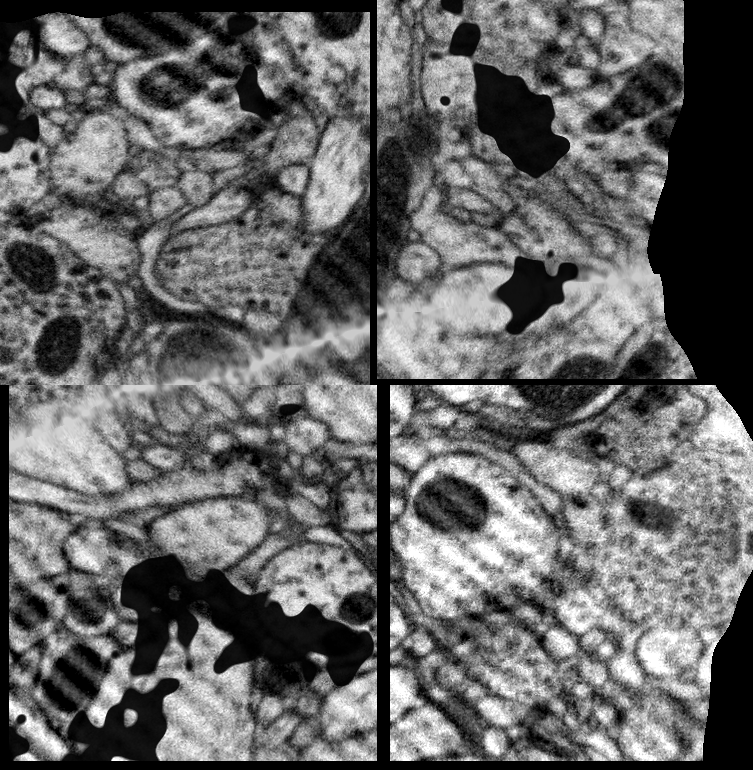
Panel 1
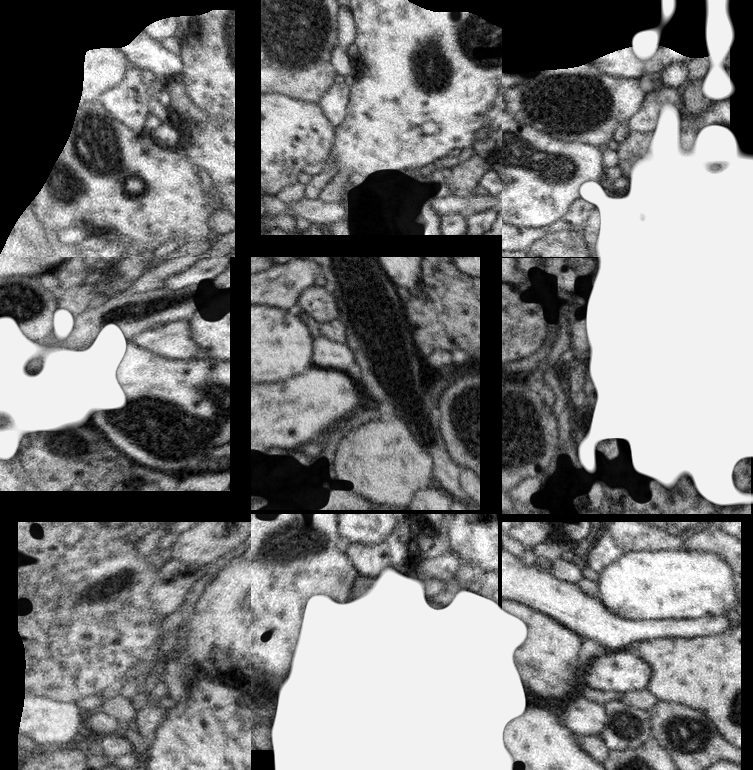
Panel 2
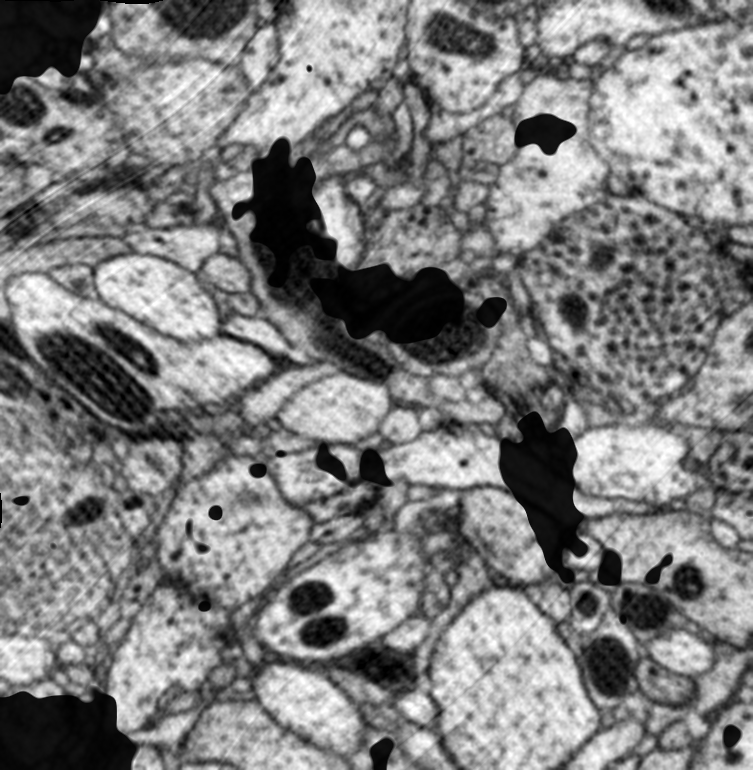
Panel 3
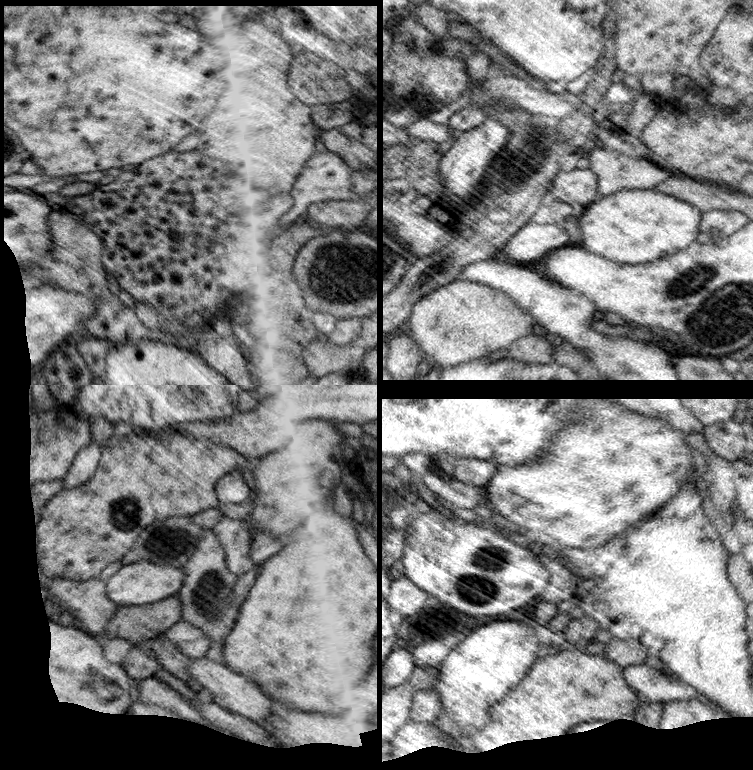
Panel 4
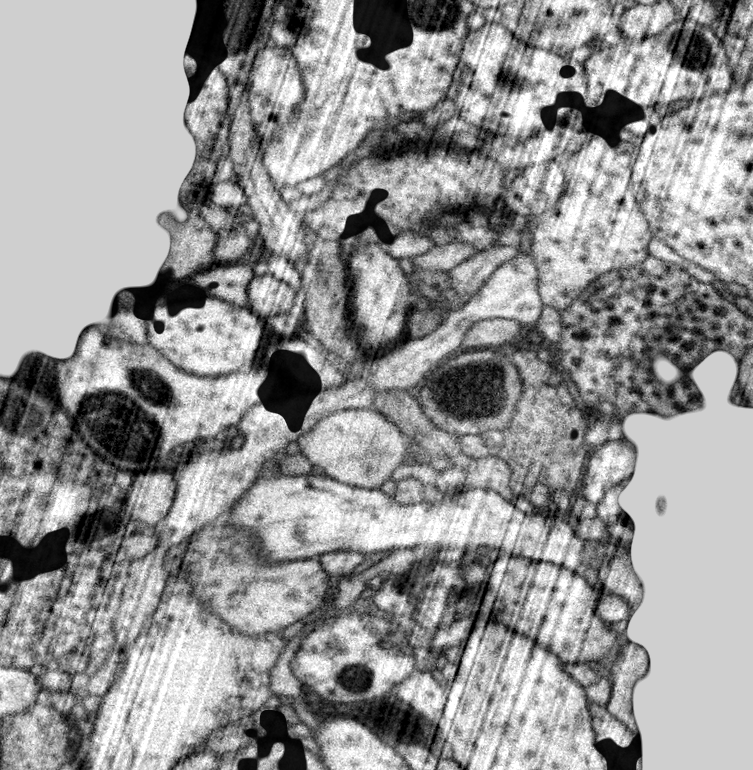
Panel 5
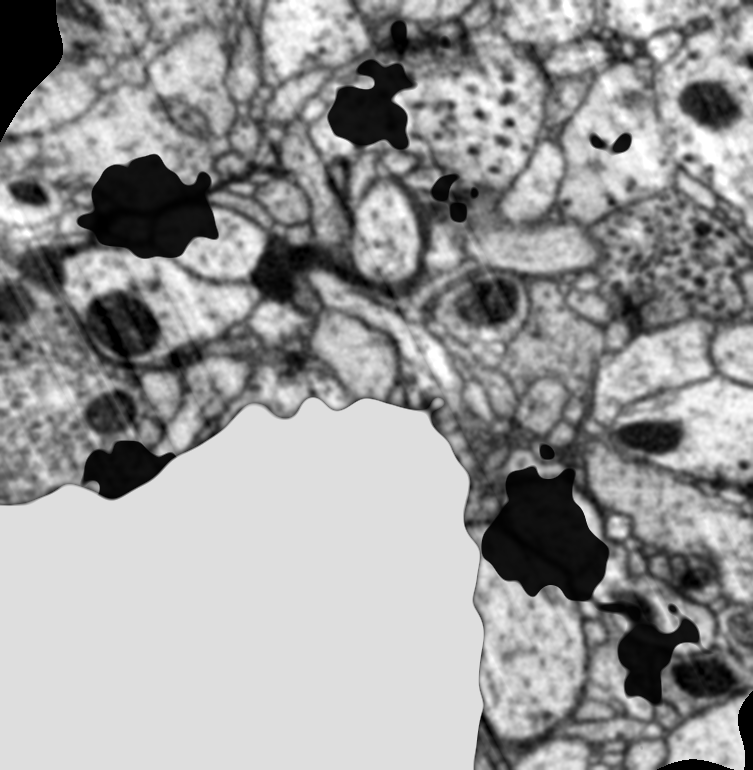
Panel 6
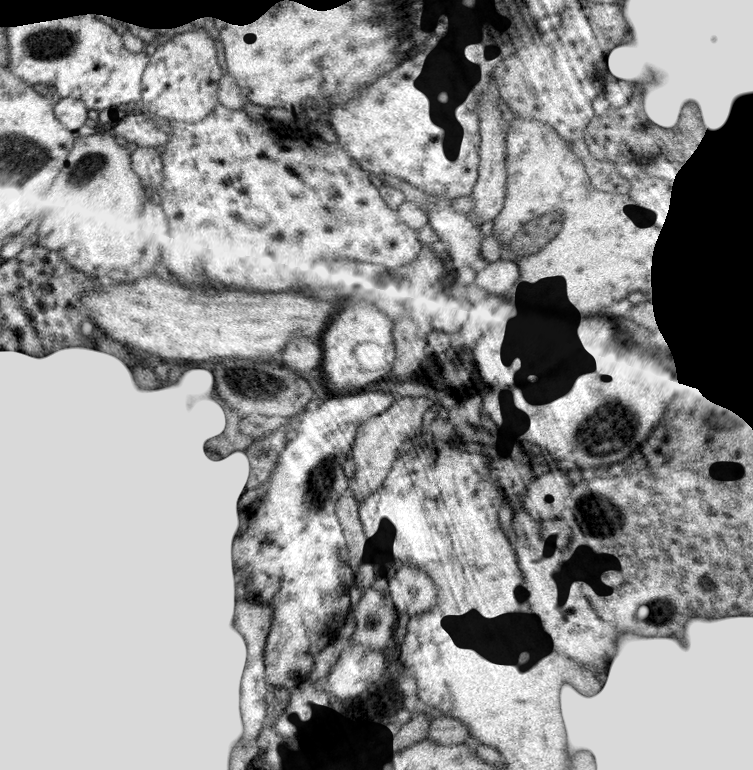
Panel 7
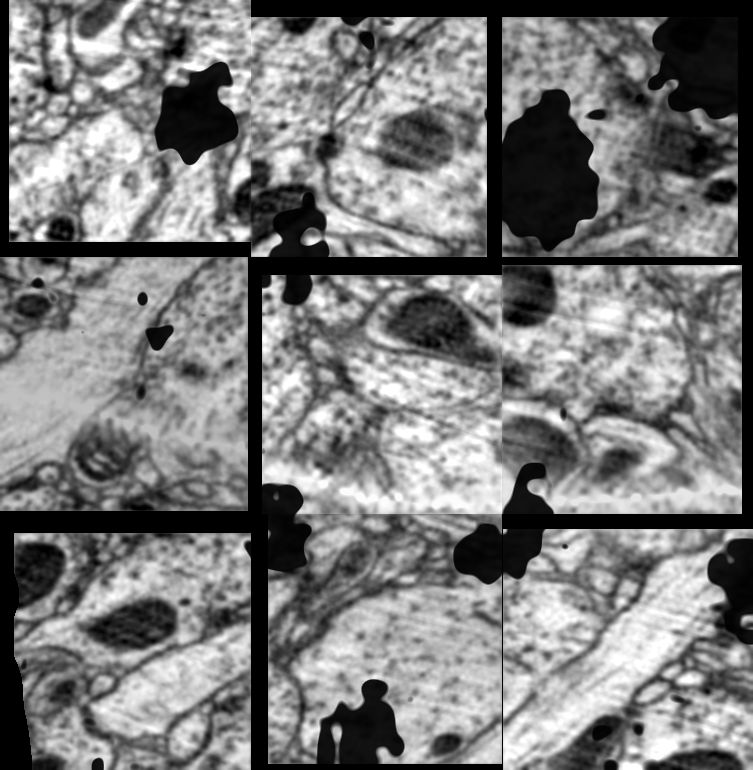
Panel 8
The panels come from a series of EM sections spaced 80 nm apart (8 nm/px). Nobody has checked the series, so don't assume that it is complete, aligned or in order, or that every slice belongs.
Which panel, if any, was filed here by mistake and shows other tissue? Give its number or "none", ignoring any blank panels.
8

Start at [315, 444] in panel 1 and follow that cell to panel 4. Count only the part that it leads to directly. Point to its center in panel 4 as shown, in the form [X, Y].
[402, 355]

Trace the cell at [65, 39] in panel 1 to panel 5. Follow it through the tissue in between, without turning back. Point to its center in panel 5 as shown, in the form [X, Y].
[646, 19]

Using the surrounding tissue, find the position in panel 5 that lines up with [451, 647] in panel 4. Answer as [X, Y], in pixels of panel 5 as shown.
[391, 746]

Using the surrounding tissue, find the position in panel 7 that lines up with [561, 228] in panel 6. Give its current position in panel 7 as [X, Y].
[156, 299]

